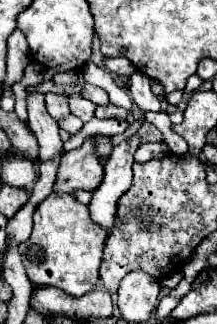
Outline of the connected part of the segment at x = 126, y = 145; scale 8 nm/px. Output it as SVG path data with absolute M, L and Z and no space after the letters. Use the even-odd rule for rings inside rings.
M131 136L117 144L105 162L105 176L101 186L93 192L93 200L89 204L91 218L103 226L107 232L115 226L115 210L117 200L121 194L125 194L131 186L131 166L133 166L133 154L141 146L141 136Z

